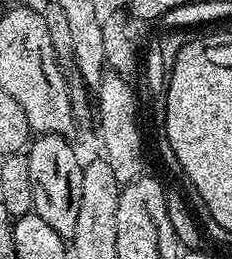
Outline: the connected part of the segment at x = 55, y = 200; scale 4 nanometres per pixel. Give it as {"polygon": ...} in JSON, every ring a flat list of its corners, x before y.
{"polygon":[[36,135,30,141,25,155,29,162,29,178,33,182,34,211,52,230,57,230,61,238,71,242,80,213,81,184,84,165,79,162,72,141,66,136]]}

